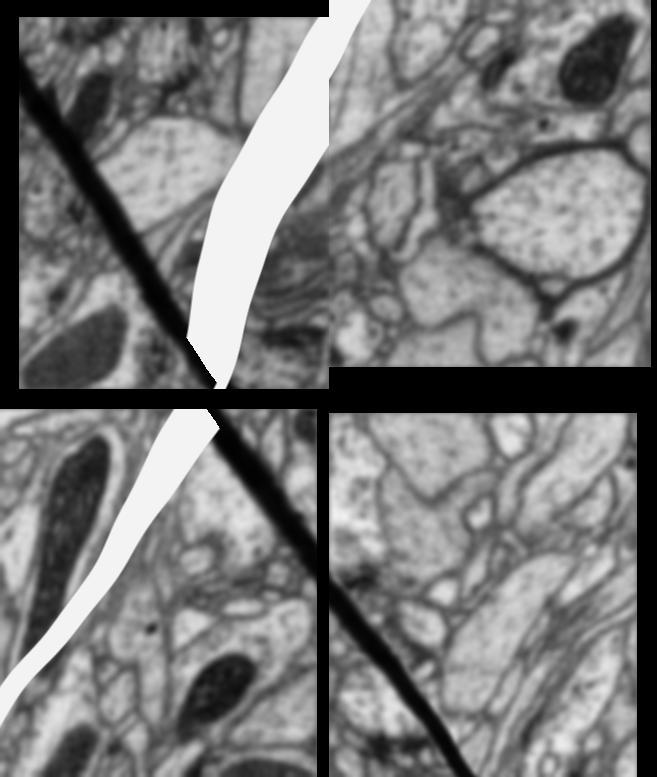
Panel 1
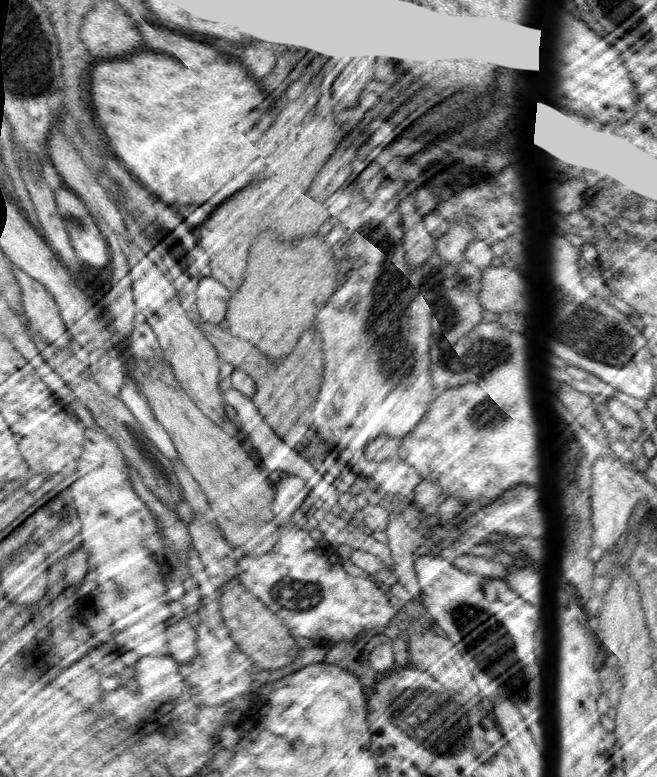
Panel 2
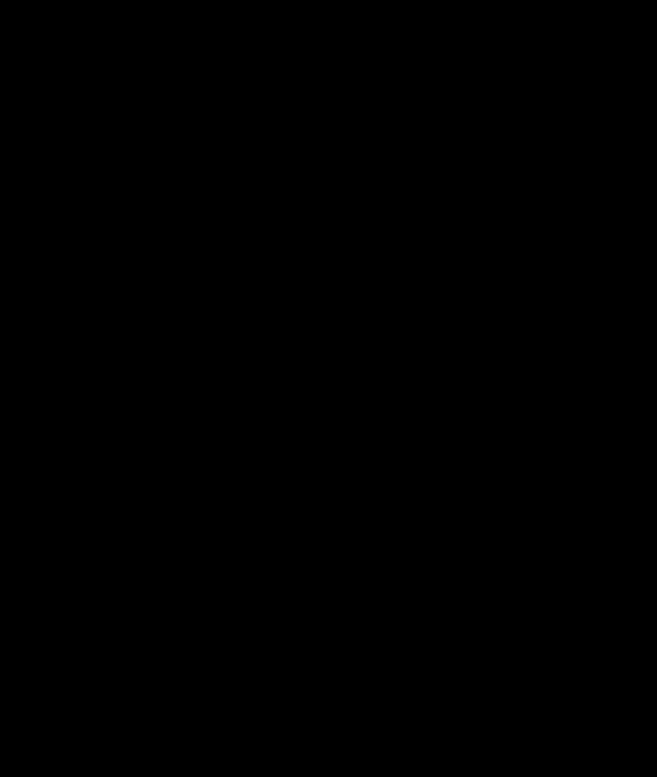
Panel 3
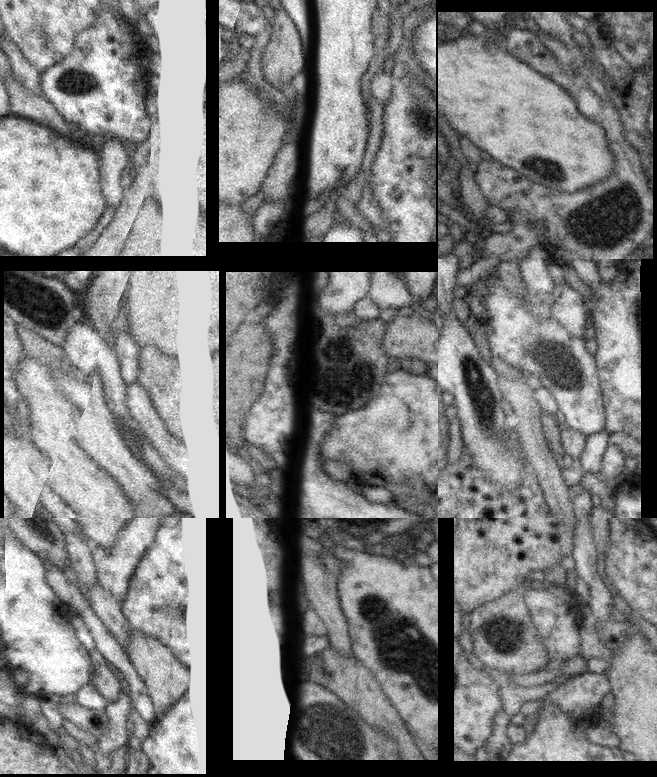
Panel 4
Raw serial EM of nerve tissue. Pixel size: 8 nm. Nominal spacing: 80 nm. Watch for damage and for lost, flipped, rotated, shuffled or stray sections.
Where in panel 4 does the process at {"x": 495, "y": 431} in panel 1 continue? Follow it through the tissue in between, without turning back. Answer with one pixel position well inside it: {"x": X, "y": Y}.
{"x": 87, "y": 350}

